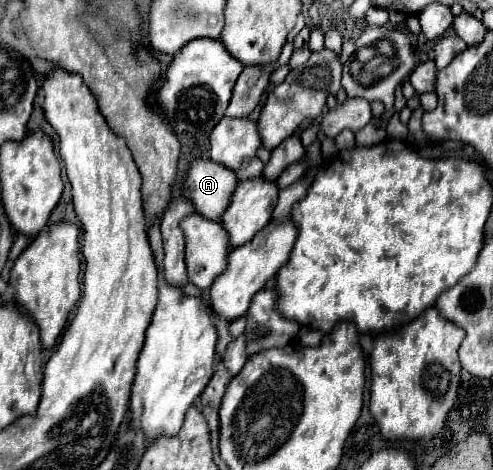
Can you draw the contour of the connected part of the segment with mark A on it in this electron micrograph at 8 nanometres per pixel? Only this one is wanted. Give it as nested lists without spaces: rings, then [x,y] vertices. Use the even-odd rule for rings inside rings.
[[[195,158],[189,162],[183,194],[201,216],[219,220],[237,182],[233,170],[219,166],[211,158]]]

